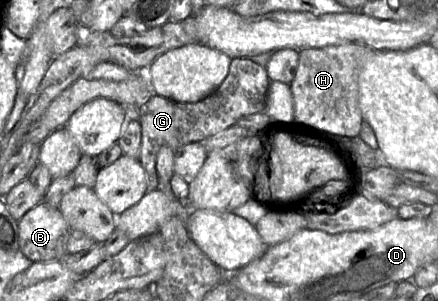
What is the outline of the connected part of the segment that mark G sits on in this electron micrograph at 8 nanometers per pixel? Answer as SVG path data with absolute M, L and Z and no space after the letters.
M234 58L231 60L229 72L221 85L201 101L182 103L154 94L143 105L134 107L137 108L136 118L141 126L139 161L147 177L148 190L156 190L159 187L159 178L156 171L156 156L161 146L168 146L174 151L192 142L203 143L207 138L236 125L238 120L243 116L264 112L270 82L265 67L249 58Z

